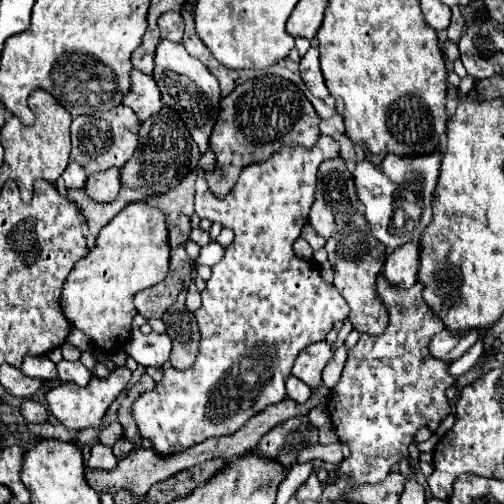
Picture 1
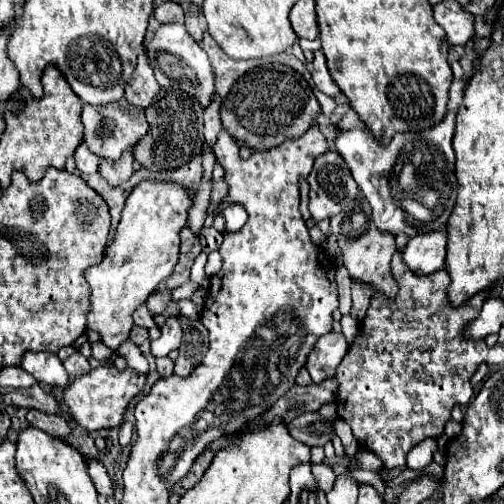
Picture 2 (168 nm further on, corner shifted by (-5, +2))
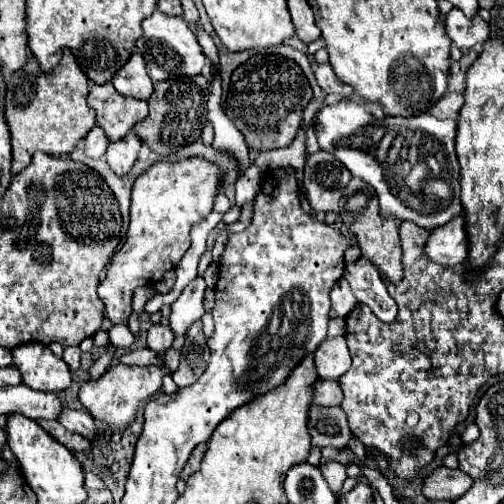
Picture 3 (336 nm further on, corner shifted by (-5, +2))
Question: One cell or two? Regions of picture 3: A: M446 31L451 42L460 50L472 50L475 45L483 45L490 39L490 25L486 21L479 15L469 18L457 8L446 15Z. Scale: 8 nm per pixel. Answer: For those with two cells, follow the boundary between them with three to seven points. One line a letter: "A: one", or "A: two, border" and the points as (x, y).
A: one

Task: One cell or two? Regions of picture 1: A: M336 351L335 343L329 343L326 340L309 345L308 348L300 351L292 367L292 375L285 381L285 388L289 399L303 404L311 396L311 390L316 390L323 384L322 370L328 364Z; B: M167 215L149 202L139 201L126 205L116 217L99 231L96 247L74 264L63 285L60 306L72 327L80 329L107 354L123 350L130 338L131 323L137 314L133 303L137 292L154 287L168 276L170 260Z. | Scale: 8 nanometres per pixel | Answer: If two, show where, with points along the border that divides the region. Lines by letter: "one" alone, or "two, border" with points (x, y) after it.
A: two, border (292, 375), (294, 374), (300, 378), (311, 389)
B: one

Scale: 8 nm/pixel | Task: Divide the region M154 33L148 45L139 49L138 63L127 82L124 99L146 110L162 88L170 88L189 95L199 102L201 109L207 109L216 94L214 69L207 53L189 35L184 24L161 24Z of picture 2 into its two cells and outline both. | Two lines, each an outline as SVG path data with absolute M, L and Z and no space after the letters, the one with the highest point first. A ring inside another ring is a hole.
M161 24L154 33L144 49L157 82L162 88L178 90L189 95L189 98L199 102L201 109L207 109L216 94L214 69L207 53L189 35L184 24Z
M139 49L138 63L131 74L131 79L127 82L124 99L130 105L146 110L150 107L151 102L155 100L161 89L162 85L155 79L145 49Z

